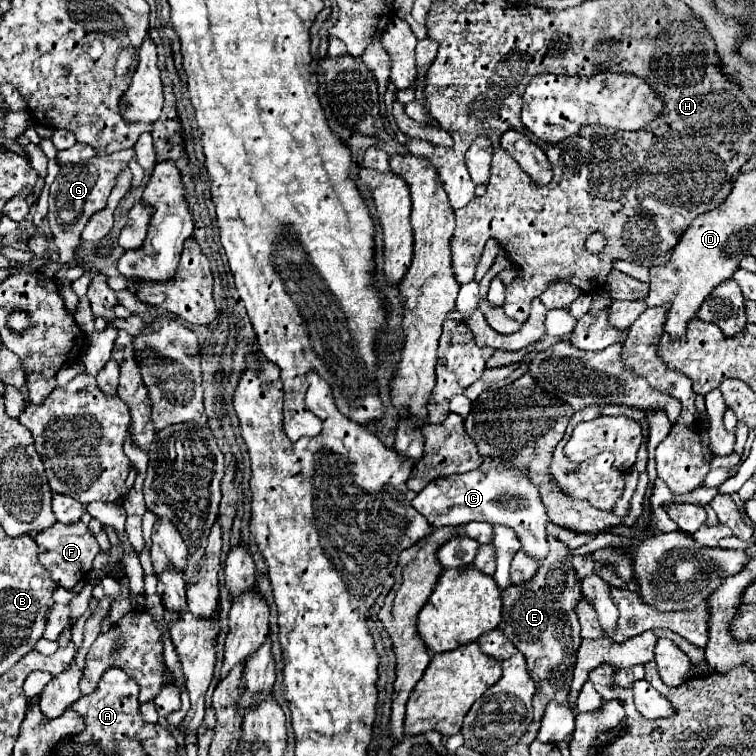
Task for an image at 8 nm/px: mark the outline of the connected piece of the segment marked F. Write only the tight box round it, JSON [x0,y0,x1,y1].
[35,523,99,589]

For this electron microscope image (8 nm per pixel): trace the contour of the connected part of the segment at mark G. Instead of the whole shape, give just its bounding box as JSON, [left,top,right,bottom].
[47,149,135,263]

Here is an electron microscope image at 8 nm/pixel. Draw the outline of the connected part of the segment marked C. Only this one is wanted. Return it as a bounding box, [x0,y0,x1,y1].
[411,465,549,559]

